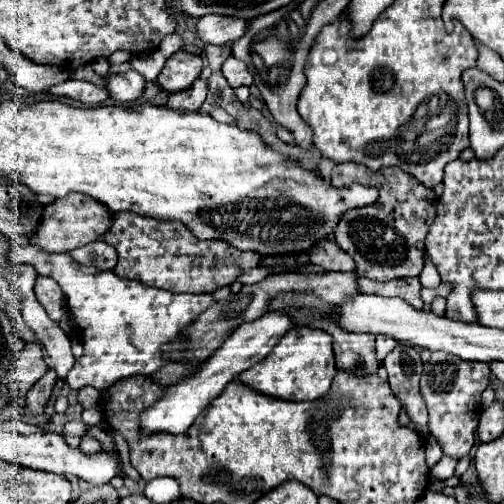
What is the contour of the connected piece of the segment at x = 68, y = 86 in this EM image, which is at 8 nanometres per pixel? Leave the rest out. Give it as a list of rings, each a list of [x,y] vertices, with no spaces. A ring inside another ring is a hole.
[[[66,80],[66,82],[50,88],[48,92],[54,96],[68,96],[68,98],[84,102],[88,106],[94,106],[94,104],[100,104],[102,100],[106,100],[106,90],[102,90],[102,86],[96,86],[86,80]]]

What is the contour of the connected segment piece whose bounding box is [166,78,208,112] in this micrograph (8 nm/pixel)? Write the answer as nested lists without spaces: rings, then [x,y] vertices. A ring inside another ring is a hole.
[[[198,78],[196,86],[192,86],[190,90],[184,90],[184,92],[178,92],[178,94],[172,94],[168,98],[168,104],[166,108],[168,110],[180,110],[180,112],[198,112],[200,110],[200,104],[206,100],[206,80]]]

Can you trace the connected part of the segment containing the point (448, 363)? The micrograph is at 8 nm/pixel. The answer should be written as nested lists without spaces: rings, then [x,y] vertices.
[[[432,352],[430,360],[434,362],[424,364],[420,376],[420,394],[424,396],[430,416],[430,434],[438,438],[444,454],[452,458],[462,458],[474,446],[474,432],[480,418],[480,394],[488,386],[490,368],[484,362],[480,362],[480,368],[474,368],[472,362],[444,352]]]

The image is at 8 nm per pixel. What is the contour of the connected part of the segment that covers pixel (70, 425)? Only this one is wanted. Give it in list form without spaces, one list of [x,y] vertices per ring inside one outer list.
[[[78,420],[78,422],[66,422],[62,426],[62,434],[64,436],[82,436],[86,430],[88,430],[88,426],[82,420]]]

